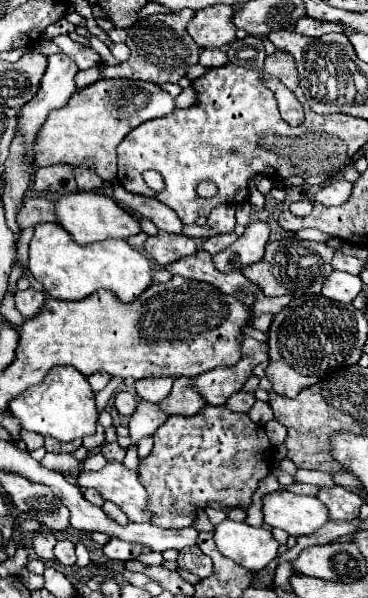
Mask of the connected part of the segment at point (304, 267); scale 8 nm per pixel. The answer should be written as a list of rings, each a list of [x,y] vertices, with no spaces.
[[[289,236],[283,240],[273,240],[265,248],[265,258],[257,264],[251,264],[243,268],[243,276],[255,282],[265,296],[299,296],[299,294],[319,294],[323,288],[323,282],[333,272],[333,266],[329,264],[337,250],[326,244],[299,240],[297,236]]]

